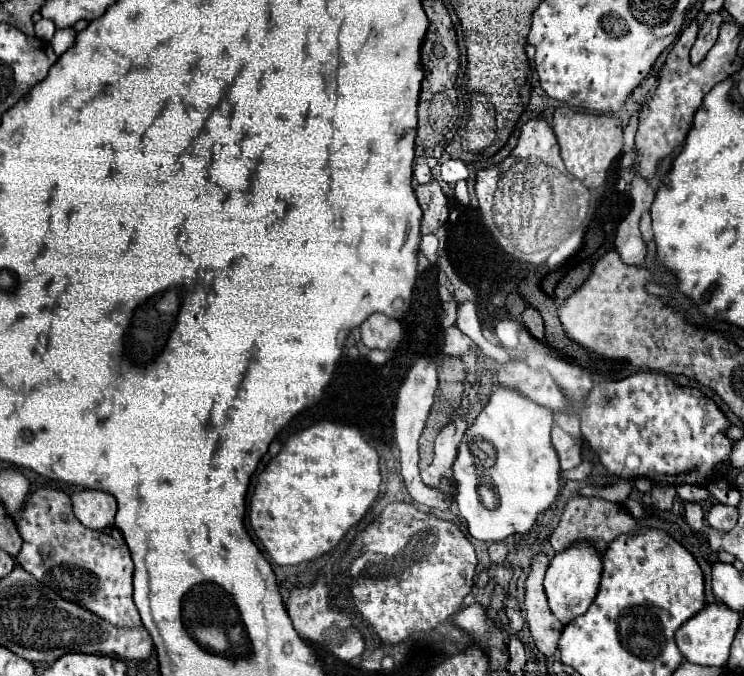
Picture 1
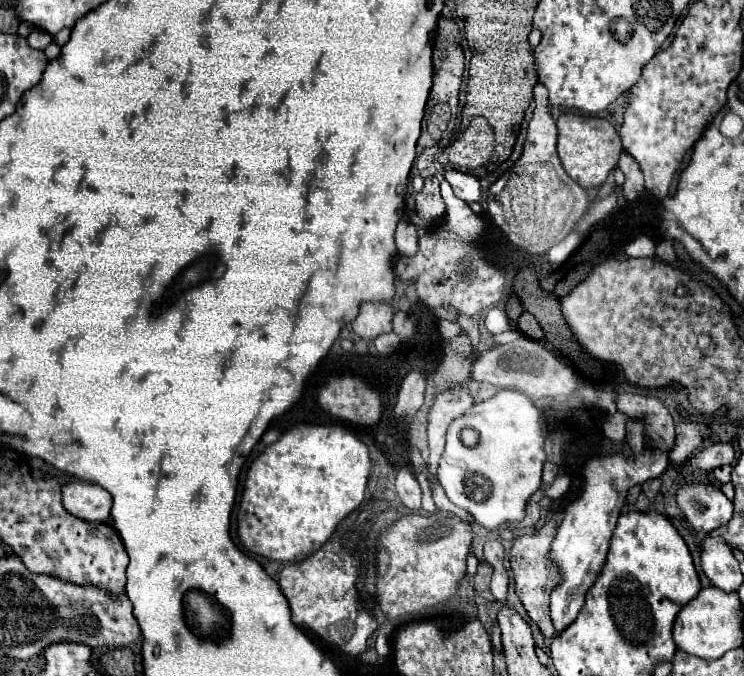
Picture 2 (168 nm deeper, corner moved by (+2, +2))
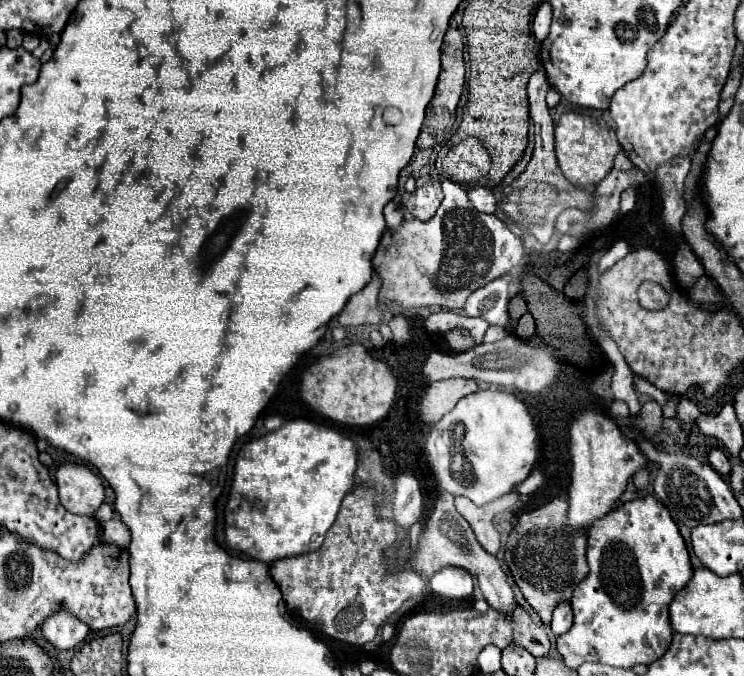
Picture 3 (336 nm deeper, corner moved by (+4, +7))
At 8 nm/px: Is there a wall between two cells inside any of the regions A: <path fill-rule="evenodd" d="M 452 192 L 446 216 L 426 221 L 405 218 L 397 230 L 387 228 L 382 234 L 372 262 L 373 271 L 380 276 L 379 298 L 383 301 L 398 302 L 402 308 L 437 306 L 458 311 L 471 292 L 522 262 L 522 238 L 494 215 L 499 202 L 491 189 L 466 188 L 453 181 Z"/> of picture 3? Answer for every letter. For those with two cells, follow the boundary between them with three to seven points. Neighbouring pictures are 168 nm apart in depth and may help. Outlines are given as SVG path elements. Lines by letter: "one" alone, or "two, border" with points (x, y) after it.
A: two, border (466, 188), (469, 200), (480, 211), (493, 215)

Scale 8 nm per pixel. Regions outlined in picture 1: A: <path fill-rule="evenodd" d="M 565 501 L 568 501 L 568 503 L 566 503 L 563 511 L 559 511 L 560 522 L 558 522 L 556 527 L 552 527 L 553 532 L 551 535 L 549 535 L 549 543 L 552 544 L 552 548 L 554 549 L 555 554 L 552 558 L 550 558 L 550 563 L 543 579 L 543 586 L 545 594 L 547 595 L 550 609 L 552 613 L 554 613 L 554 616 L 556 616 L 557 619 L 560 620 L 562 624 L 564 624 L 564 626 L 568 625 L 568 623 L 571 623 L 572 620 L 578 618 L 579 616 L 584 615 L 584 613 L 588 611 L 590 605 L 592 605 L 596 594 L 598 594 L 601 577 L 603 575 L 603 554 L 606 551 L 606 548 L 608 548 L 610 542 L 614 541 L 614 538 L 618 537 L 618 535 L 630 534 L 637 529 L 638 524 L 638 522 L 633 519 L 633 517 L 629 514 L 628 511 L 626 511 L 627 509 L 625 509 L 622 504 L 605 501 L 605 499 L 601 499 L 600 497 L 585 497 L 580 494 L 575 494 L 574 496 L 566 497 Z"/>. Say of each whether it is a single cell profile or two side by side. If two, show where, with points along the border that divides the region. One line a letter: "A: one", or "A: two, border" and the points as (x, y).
A: two, border (555, 553), (580, 538), (587, 538), (602, 554)

